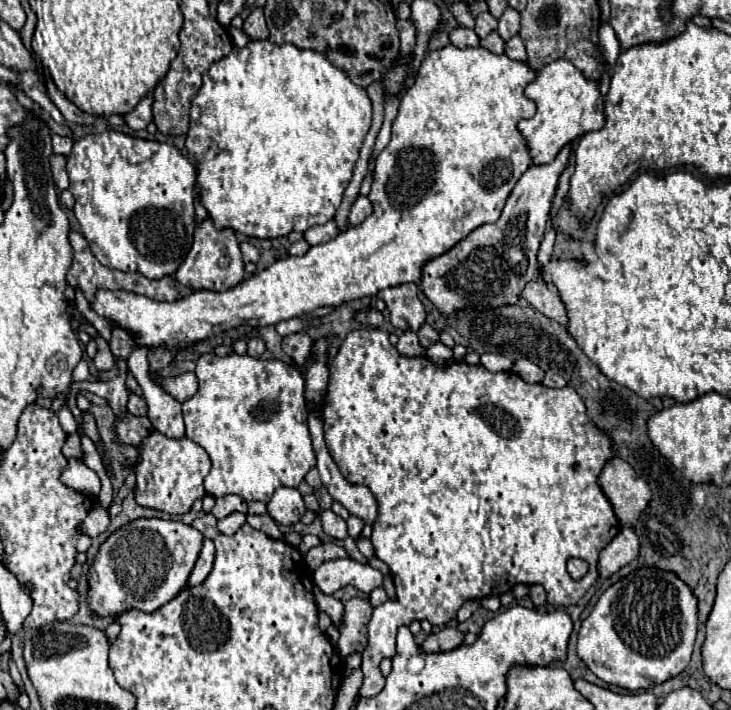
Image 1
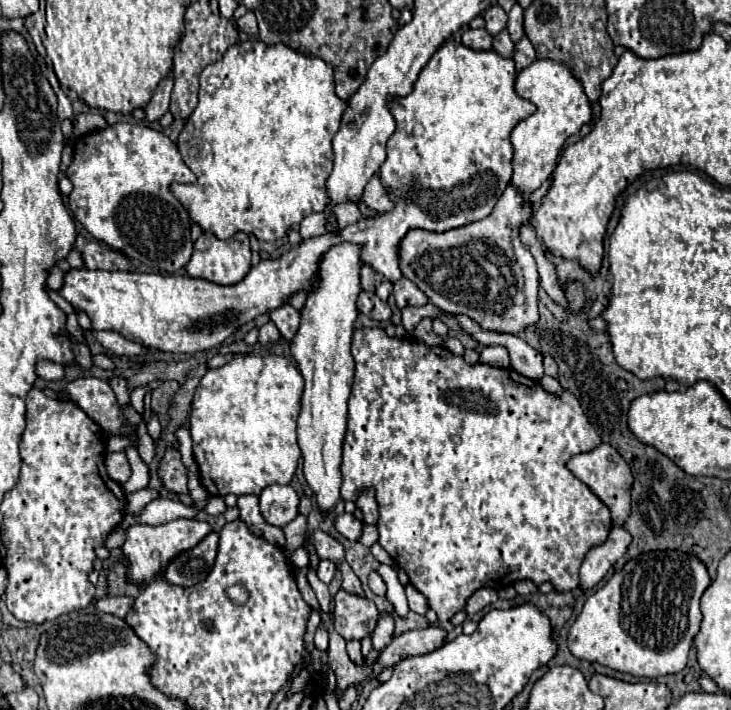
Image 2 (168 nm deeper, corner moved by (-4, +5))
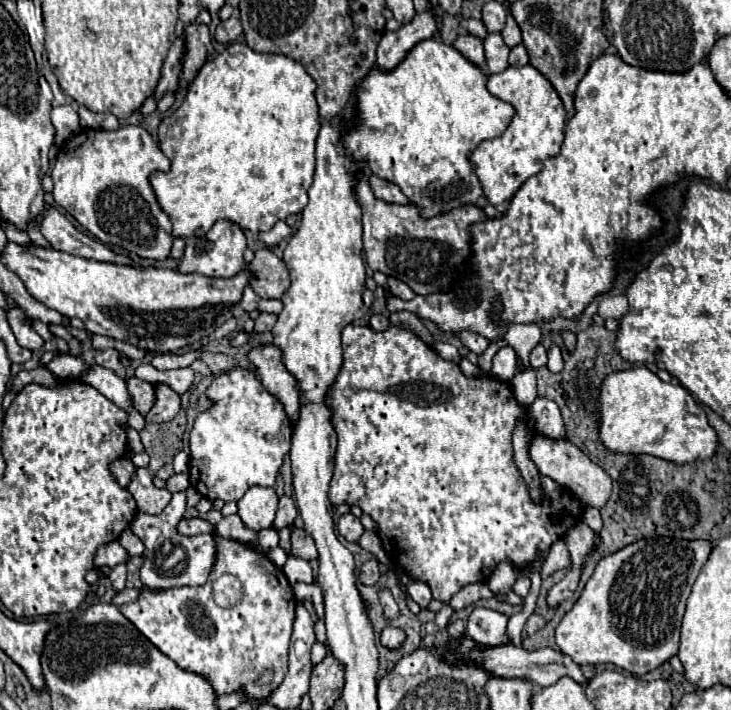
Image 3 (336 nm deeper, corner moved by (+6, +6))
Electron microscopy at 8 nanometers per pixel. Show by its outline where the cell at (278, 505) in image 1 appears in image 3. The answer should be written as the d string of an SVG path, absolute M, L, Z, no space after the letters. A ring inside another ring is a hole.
M253 486L245 492L245 496L237 502L239 504L239 518L251 530L269 528L275 520L277 512L277 494L273 488Z

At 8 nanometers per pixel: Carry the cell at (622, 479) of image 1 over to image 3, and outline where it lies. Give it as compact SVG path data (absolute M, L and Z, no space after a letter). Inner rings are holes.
M533 436L531 444L529 444L529 456L537 464L537 468L543 476L549 476L553 482L567 488L583 506L601 508L609 500L609 494L611 494L609 476L597 464L589 462L589 458L585 458L585 454L581 454L581 450L577 450L569 440Z

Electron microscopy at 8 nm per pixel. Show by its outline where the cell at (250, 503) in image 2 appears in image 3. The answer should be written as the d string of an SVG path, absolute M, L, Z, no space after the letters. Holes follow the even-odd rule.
M237 514L233 516L225 516L217 526L217 534L221 538L231 538L231 540L243 540L243 542L251 542L251 544L257 544L257 532L249 530L241 518Z

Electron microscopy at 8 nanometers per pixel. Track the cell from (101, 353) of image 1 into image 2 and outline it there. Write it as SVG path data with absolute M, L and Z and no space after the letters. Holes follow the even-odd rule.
M53 267L51 269L51 273L49 273L49 279L47 279L47 285L49 285L49 289L53 289L53 291L61 291L61 287L63 287L63 273L61 273L61 269L59 267Z

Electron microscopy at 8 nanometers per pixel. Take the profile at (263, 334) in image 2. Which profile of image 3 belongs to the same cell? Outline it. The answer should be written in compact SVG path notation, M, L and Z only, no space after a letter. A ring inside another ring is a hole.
M261 312L261 314L259 314L259 318L255 320L255 332L257 332L257 334L261 334L261 332L269 332L269 330L273 330L275 322L277 322L277 316L275 316L275 314Z

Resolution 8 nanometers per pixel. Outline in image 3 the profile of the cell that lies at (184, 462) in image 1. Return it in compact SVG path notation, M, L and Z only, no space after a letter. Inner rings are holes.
M175 474L167 480L167 490L169 492L185 492L189 488L189 476L181 476L181 474Z

